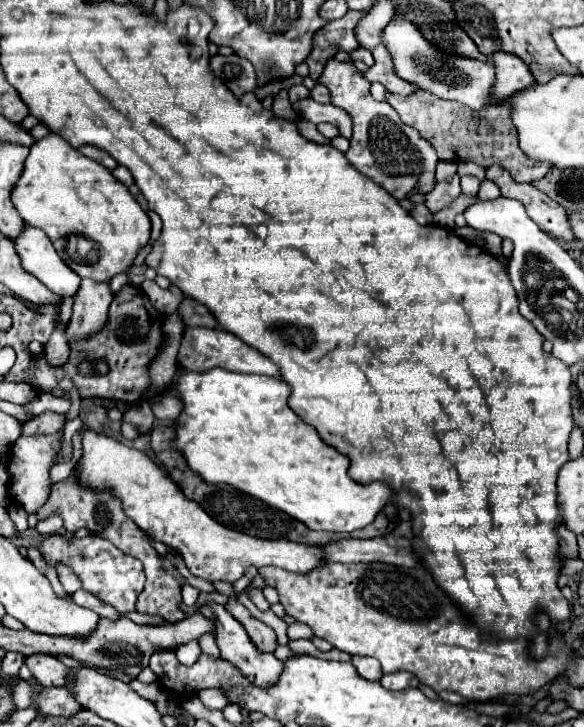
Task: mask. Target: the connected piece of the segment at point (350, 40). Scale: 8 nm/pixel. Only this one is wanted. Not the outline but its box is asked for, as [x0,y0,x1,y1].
[306,11,368,81]

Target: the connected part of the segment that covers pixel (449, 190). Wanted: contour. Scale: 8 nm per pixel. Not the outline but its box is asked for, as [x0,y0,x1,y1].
[424,175,461,213]

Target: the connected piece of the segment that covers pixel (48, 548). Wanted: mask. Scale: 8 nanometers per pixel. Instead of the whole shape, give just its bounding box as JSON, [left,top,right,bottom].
[42,535,144,613]

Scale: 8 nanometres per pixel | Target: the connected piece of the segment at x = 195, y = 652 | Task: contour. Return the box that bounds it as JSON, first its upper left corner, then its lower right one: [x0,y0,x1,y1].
[176,643,202,665]

